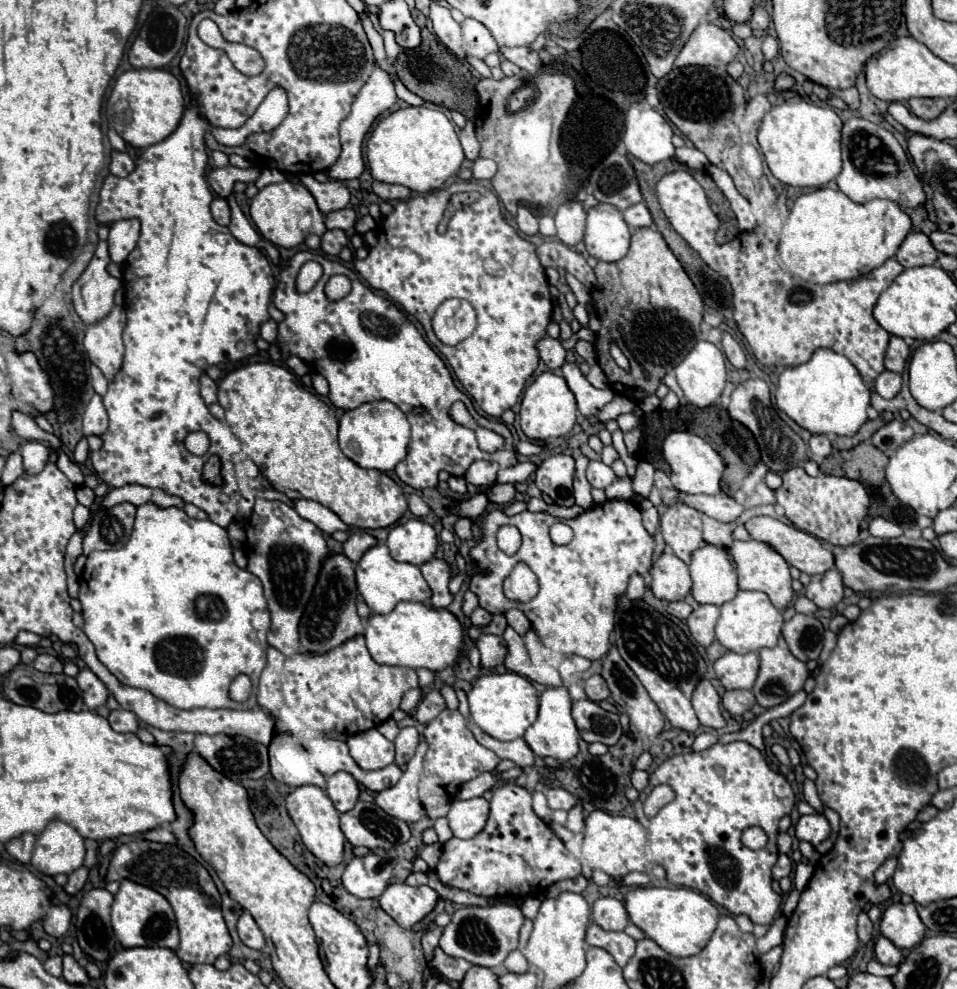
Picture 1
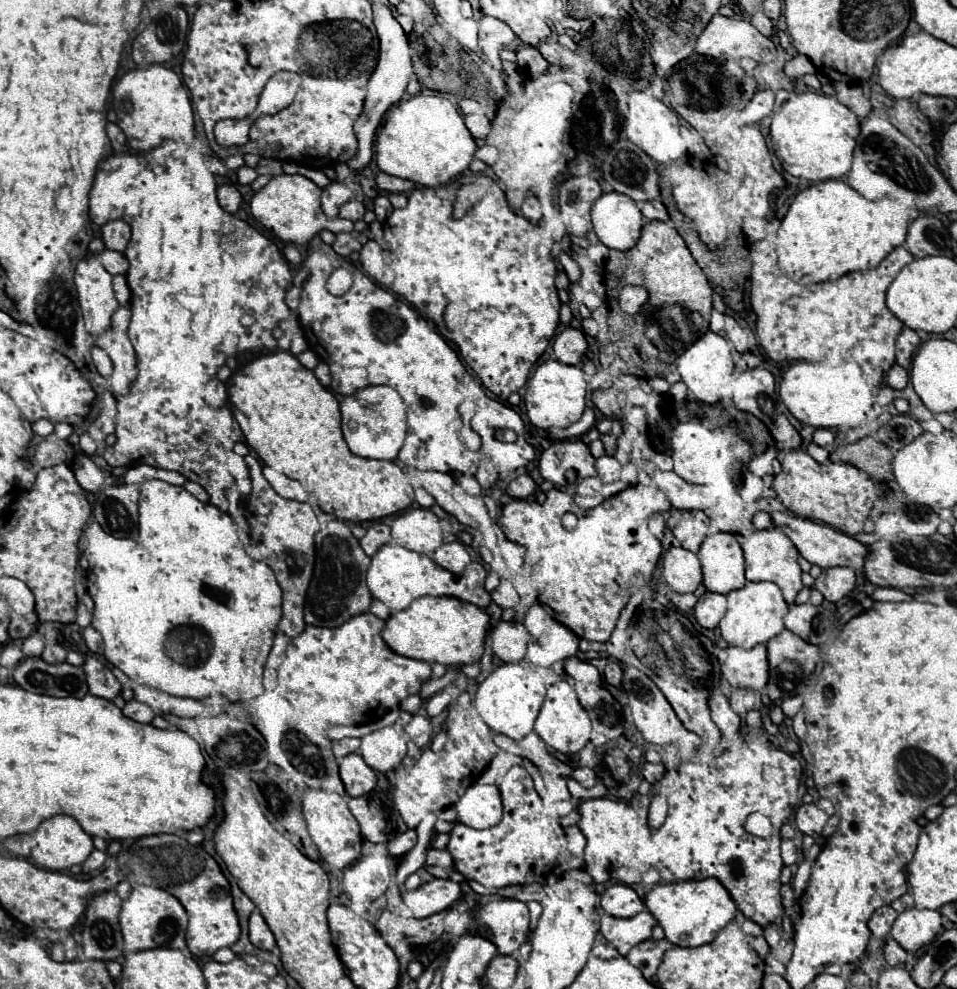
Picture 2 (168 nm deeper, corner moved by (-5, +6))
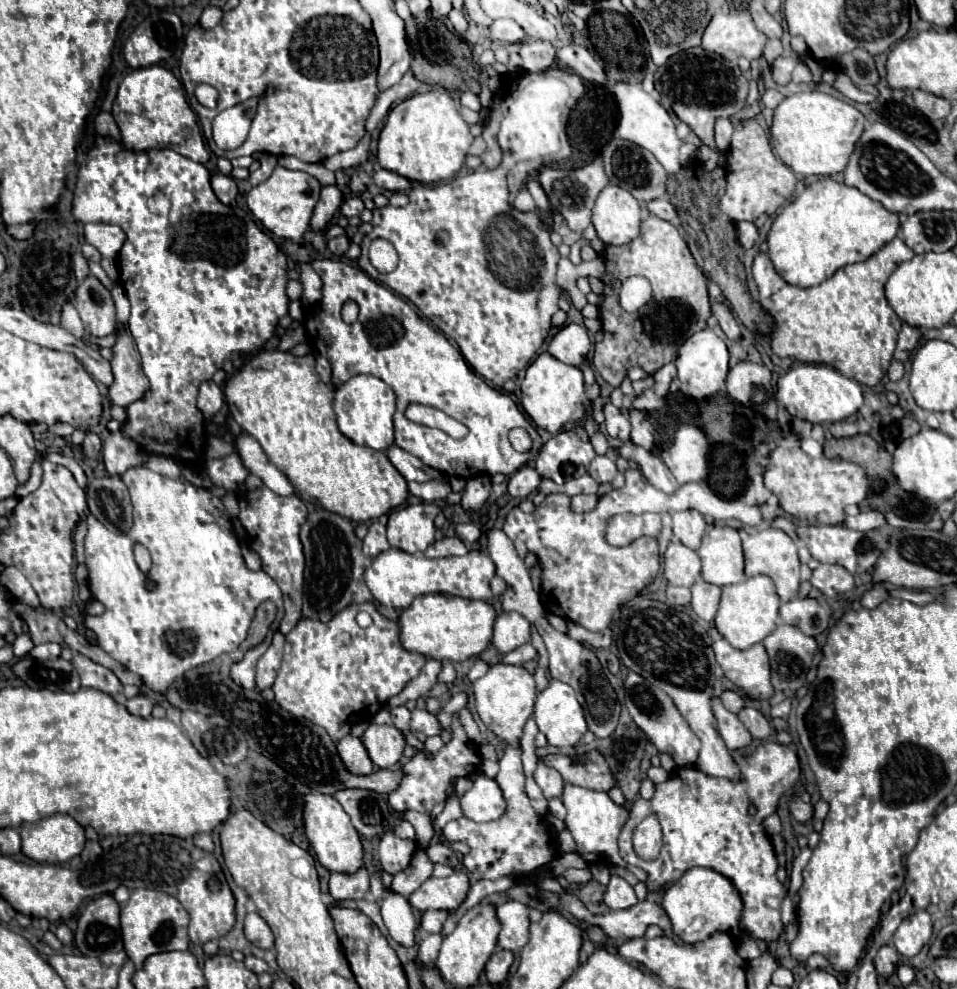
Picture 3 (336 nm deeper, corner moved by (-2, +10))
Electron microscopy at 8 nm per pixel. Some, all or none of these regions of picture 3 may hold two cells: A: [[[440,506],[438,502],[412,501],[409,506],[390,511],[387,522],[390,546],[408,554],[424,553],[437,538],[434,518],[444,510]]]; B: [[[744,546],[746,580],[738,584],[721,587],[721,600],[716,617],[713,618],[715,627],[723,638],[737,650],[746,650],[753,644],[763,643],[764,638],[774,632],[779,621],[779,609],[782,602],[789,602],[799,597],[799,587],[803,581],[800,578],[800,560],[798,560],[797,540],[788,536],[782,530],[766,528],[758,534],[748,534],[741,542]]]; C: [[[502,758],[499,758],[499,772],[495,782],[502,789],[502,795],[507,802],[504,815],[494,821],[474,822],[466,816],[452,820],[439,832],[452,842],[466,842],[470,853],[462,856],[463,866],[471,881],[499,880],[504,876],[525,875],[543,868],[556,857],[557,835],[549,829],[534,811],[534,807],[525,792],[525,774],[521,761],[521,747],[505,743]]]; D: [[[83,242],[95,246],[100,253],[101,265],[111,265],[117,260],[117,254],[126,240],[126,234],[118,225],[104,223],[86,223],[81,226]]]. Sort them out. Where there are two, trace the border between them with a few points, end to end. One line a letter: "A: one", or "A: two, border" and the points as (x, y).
A: one
B: two, border (746, 576), (764, 573), (773, 582), (776, 593), (782, 601)
C: one
D: one

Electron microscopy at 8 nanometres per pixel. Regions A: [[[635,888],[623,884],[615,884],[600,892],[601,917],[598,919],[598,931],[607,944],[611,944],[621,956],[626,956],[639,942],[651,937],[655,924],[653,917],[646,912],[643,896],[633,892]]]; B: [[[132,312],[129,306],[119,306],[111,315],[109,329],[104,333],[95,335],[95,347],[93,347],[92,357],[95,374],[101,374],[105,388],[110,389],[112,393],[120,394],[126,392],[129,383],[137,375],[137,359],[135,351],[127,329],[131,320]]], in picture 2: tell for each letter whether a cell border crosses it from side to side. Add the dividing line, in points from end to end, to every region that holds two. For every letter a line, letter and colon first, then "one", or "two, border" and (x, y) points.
A: two, border (645, 912), (641, 911), (631, 917), (624, 918), (615, 917), (604, 912), (601, 913)
B: two, border (95, 347), (100, 347), (112, 364), (112, 372), (104, 381)

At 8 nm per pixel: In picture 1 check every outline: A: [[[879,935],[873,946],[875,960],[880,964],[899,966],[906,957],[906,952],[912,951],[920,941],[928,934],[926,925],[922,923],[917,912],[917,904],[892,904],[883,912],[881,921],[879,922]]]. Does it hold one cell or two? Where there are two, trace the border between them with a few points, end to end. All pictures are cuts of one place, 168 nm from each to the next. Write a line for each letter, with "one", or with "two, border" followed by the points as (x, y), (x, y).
A: two, border (879, 934), (887, 937), (904, 953)

